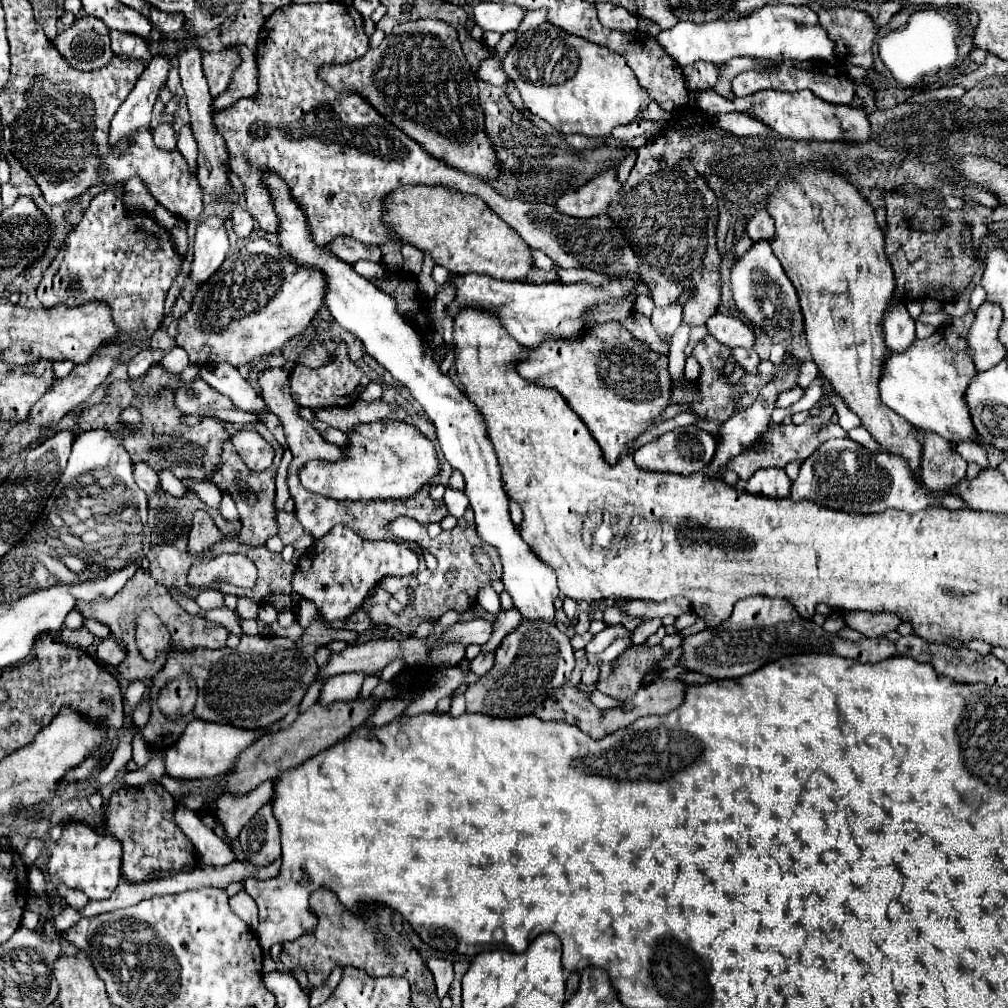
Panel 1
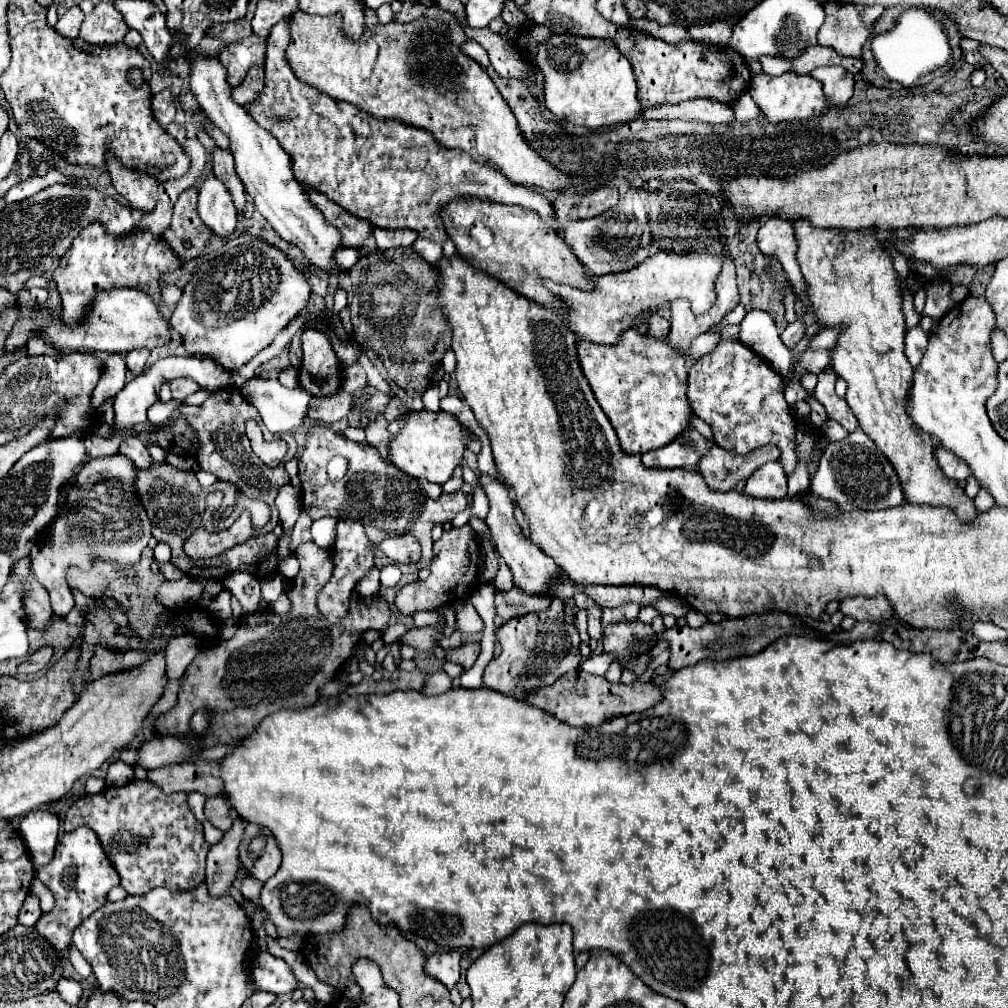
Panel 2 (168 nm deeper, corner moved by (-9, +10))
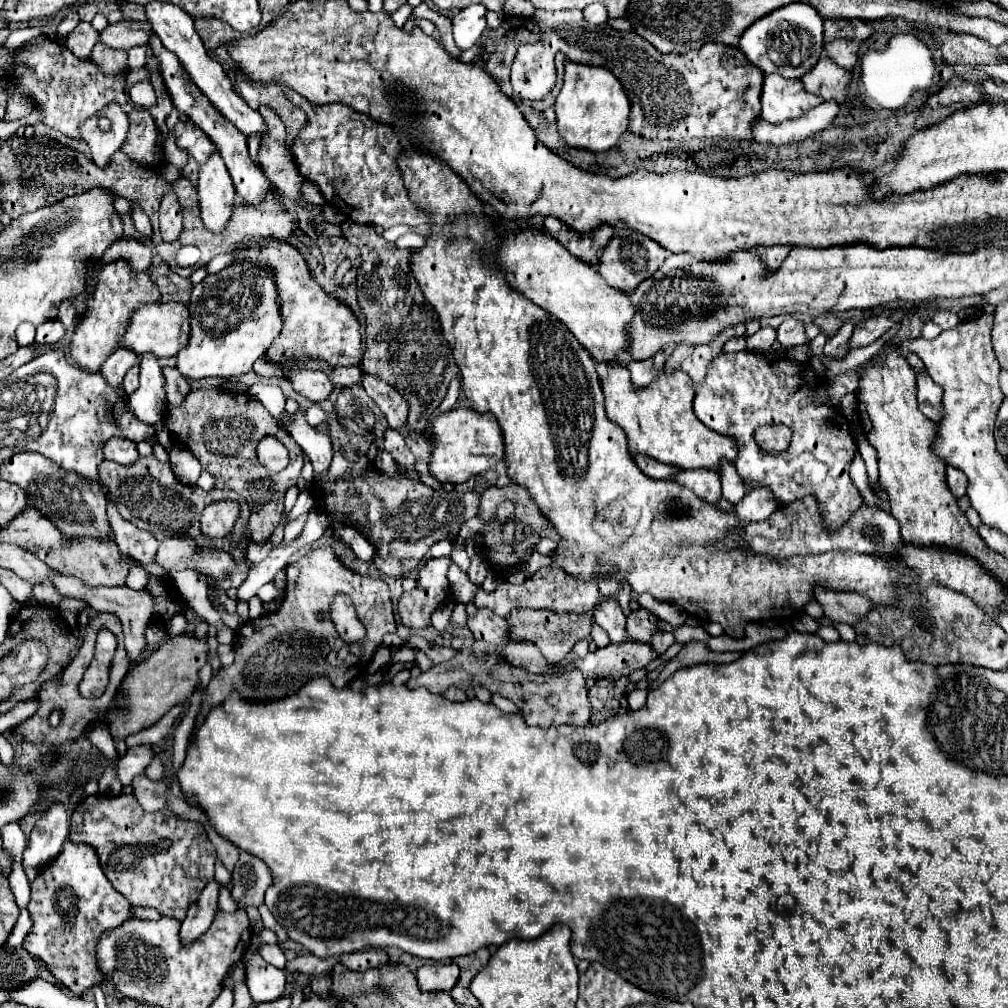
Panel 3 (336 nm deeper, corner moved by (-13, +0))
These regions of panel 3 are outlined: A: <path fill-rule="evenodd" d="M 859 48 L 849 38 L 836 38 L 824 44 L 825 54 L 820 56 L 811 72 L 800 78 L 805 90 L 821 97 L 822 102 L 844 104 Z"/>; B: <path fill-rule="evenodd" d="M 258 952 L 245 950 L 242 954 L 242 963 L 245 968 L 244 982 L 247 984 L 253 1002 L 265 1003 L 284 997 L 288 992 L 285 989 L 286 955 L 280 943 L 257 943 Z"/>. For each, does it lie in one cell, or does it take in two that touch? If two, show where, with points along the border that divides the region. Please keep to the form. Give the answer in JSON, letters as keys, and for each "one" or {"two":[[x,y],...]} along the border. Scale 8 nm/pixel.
{"A":{"two":[[824,54],[837,63],[850,71]]},"B":{"two":[[258,951],[267,962],[284,970]]}}

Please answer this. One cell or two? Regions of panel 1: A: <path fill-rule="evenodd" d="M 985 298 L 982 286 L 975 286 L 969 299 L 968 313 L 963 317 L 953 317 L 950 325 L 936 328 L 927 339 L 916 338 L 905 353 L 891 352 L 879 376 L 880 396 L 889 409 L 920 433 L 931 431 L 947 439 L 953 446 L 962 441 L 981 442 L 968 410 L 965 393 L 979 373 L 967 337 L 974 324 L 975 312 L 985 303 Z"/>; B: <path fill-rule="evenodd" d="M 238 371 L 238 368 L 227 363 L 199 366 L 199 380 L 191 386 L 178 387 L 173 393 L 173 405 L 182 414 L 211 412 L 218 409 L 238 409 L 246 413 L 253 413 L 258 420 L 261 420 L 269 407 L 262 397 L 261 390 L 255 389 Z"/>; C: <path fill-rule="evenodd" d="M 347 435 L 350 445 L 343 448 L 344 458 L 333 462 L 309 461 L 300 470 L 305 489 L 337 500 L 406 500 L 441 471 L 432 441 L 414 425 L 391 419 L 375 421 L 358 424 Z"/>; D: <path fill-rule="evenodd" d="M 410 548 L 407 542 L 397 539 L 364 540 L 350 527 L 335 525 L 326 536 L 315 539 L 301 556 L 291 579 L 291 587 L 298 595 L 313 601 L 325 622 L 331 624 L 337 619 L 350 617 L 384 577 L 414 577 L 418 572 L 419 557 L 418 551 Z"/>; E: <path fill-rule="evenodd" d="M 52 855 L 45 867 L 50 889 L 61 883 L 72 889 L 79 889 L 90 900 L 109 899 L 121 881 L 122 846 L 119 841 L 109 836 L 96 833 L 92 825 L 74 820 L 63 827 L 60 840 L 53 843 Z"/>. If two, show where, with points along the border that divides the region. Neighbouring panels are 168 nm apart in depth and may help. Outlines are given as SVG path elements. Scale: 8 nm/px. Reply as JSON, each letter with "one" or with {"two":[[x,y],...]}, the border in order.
{"A":"one","B":{"two":[[200,378],[222,394],[225,394],[232,401],[235,408]]},"C":"one","D":"one","E":"one"}

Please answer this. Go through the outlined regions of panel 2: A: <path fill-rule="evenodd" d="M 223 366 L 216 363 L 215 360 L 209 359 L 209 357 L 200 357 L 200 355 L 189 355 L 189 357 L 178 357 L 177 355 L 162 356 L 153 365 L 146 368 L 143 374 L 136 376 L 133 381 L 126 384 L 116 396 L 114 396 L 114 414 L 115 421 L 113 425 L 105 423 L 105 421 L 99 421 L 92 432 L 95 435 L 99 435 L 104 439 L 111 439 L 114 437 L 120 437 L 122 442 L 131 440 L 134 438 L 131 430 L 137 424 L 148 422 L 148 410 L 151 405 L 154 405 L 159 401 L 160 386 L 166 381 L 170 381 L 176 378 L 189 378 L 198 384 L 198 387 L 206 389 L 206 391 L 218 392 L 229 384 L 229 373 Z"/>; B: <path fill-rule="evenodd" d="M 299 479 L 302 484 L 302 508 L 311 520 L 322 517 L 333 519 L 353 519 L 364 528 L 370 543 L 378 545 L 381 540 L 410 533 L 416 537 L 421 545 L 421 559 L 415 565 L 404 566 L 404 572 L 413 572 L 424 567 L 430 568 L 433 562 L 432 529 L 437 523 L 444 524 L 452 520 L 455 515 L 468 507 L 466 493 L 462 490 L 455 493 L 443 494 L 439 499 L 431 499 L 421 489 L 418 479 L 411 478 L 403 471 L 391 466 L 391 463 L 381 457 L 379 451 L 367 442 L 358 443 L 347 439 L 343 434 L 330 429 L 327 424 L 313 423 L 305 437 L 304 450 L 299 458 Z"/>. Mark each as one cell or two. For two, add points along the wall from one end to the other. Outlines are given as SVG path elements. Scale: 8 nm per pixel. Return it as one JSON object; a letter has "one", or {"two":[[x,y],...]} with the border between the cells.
{"A":"one","B":"one"}

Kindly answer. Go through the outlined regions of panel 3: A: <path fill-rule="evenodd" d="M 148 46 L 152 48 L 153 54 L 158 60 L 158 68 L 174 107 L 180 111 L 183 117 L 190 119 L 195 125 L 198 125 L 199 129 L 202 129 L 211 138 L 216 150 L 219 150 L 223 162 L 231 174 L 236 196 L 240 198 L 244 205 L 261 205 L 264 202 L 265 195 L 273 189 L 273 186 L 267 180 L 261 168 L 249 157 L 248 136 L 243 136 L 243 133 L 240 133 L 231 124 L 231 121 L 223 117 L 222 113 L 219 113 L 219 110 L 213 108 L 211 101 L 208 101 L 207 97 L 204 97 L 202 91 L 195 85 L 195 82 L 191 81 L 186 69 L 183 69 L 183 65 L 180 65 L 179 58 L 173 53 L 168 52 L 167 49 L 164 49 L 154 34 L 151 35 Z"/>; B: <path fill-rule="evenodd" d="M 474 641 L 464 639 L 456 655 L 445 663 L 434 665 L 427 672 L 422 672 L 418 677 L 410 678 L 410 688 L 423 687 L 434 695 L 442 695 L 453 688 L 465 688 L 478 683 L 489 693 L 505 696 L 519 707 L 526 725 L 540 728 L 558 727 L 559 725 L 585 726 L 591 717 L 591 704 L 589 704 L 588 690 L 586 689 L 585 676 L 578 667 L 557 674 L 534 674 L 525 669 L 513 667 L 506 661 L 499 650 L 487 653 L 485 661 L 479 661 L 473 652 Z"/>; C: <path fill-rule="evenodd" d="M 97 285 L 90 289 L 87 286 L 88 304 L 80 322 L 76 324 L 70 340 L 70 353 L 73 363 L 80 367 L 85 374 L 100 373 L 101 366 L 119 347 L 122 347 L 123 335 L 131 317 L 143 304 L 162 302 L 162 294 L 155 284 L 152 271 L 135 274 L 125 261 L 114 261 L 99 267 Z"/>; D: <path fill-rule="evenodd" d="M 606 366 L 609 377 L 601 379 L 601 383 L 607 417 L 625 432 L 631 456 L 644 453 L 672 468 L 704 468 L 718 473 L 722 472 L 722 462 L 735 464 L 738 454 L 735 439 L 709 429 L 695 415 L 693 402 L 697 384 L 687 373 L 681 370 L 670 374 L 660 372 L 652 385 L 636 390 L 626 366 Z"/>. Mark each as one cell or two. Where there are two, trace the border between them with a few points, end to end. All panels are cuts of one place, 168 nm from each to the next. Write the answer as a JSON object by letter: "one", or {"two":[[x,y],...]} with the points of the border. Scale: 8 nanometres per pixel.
{"A":"one","B":"one","C":"one","D":"one"}

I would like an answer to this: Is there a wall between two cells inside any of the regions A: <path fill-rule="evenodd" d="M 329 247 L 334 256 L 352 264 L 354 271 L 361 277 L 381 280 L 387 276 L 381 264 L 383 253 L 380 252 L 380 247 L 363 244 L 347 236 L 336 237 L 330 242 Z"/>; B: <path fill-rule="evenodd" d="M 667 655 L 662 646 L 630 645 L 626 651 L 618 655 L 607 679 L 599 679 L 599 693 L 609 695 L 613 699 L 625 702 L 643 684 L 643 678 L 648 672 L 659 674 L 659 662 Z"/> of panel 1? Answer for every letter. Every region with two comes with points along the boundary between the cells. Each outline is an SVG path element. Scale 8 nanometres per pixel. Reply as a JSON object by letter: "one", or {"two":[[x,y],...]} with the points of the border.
{"A":{"two":[[352,264],[358,259],[365,259],[380,264]]},"B":"one"}

